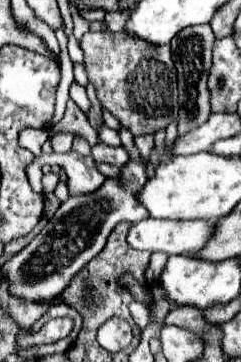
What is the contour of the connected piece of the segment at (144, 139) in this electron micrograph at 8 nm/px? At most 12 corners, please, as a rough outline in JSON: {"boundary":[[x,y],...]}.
{"boundary":[[136,136],[136,146],[144,158],[152,158],[154,138]]}

